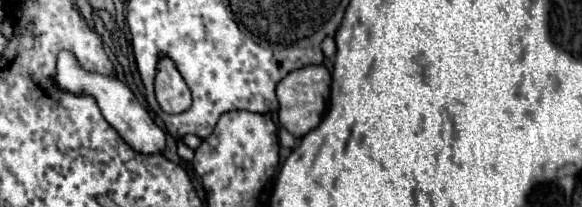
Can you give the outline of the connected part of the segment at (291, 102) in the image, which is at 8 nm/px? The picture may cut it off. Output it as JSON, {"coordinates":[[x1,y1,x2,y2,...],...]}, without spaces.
{"coordinates":[[308,65,296,71,290,71,276,87,278,97,278,121,282,127,286,127,294,137,304,137,310,129,314,129,326,109,328,101,328,89,330,89,330,73,324,65]]}

